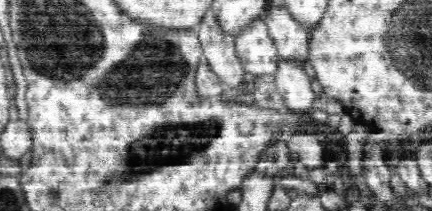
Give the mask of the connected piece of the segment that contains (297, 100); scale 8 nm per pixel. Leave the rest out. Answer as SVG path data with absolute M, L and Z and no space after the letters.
M280 58L273 76L285 107L294 112L312 112L312 103L314 103L316 93L310 86L311 78L304 72L304 67L298 65L298 62Z

